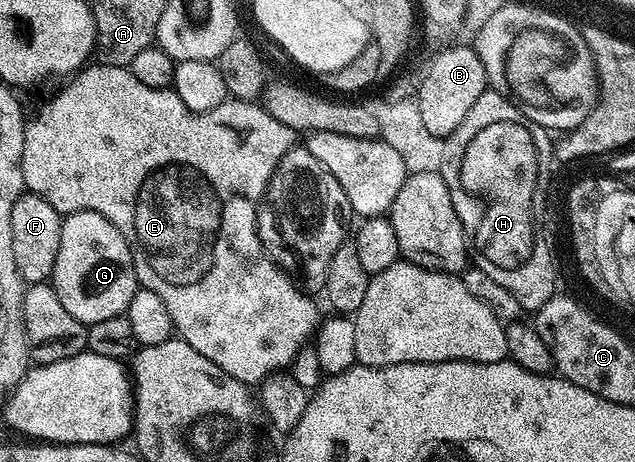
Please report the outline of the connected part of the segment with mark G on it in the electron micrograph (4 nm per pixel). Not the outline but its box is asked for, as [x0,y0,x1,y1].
[50,211,138,326]

